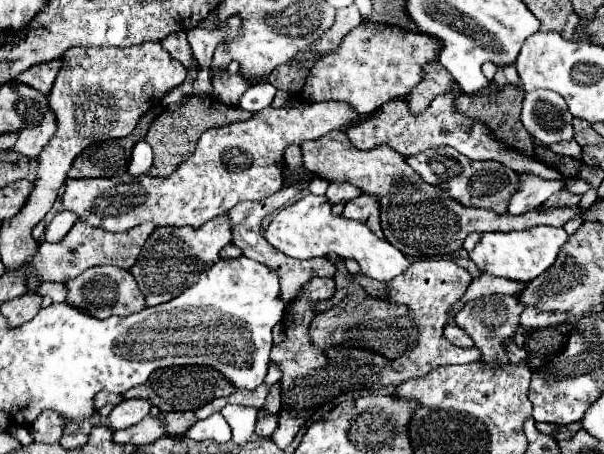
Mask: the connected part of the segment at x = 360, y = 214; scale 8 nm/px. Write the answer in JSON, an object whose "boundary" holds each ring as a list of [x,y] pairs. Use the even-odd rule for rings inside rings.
{"boundary":[[[362,193],[354,201],[346,203],[342,215],[348,217],[348,219],[356,219],[356,221],[366,223],[382,239],[382,231],[380,231],[380,205],[378,205],[376,197],[370,197],[368,193]]]}

